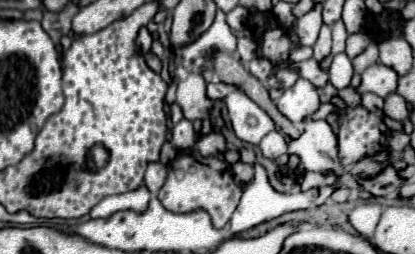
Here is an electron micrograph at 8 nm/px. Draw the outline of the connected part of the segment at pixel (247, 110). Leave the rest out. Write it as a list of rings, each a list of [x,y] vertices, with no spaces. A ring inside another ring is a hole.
[[[208,82],[206,94],[210,100],[222,100],[228,106],[232,128],[240,140],[248,144],[260,144],[260,140],[270,130],[276,130],[272,118],[256,102],[252,102],[238,86],[224,82]]]

